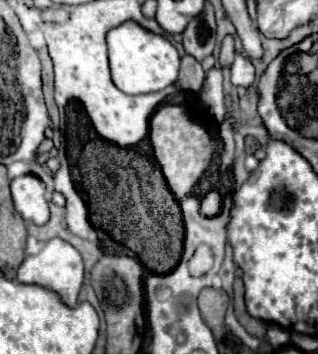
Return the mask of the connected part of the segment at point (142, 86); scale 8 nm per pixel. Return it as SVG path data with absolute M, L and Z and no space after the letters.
M125 21L109 29L105 41L109 47L111 79L121 91L129 95L153 93L153 91L161 91L175 83L177 73L179 73L179 53L169 43L167 37L157 35L135 21Z

